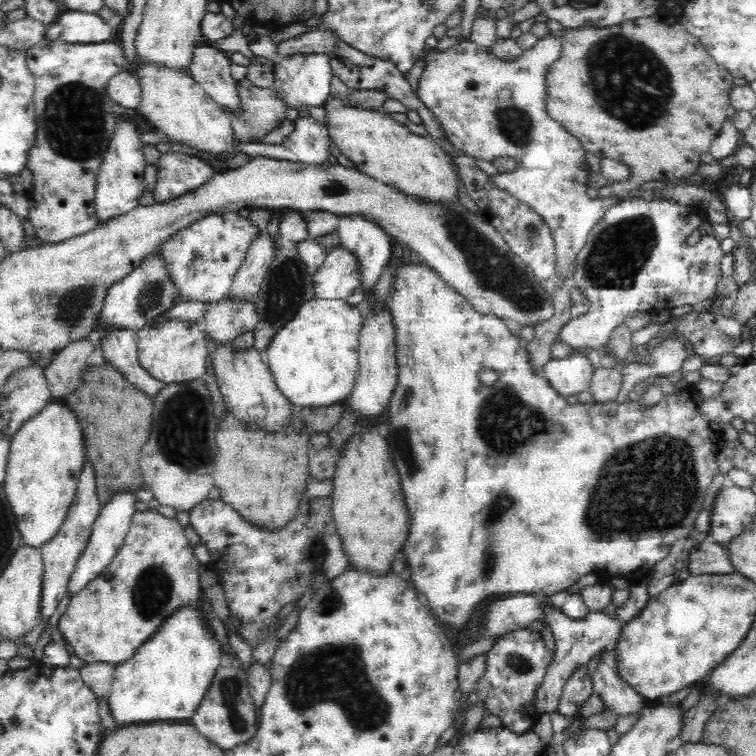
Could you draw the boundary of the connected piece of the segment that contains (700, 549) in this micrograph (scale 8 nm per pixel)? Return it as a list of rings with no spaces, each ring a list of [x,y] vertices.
[[[711,539],[696,542],[691,548],[688,568],[694,575],[708,573],[733,573],[736,571],[728,547]]]

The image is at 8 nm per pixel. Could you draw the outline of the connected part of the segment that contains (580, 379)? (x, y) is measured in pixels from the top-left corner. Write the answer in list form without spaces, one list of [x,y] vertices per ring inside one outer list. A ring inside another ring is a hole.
[[[574,355],[550,360],[543,366],[542,376],[561,397],[576,396],[589,390],[594,369],[585,356]]]

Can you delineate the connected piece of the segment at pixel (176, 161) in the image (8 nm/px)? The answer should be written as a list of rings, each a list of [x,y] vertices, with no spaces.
[[[162,152],[153,165],[156,168],[156,183],[152,190],[152,200],[156,204],[190,194],[215,175],[211,165],[188,153]]]

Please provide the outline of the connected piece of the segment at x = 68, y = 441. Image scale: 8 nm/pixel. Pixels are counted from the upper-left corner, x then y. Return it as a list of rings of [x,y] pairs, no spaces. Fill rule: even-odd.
[[[53,401],[32,418],[11,438],[9,457],[6,465],[5,477],[2,485],[7,496],[9,507],[14,513],[17,529],[23,544],[30,549],[41,551],[48,540],[60,532],[60,526],[74,500],[77,482],[81,473],[85,453],[83,450],[83,431],[75,414],[61,401]]]

